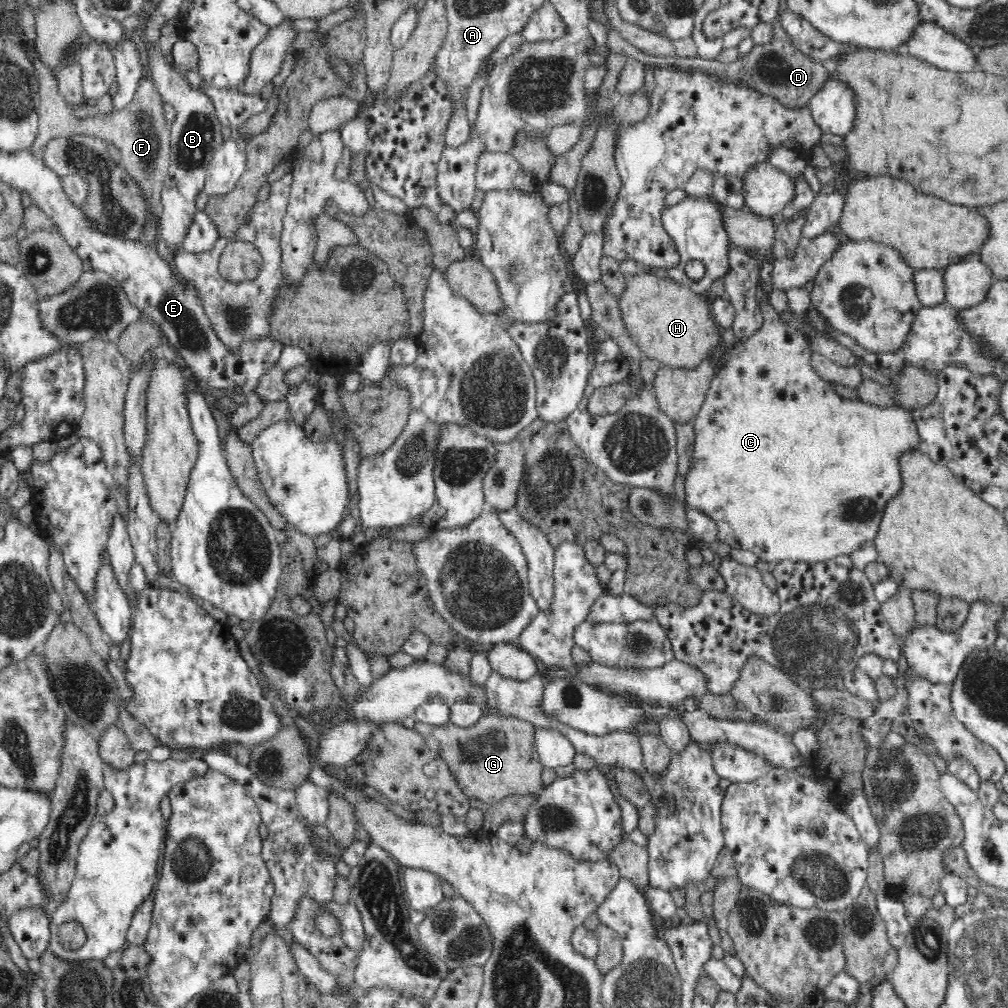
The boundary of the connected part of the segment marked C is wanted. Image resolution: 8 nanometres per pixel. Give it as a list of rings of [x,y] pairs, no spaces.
[[[760,292],[756,296],[763,315],[762,326],[747,340],[734,346],[725,361],[713,376],[707,396],[696,419],[693,421],[696,429],[696,447],[692,470],[684,480],[685,500],[688,508],[698,509],[716,521],[718,525],[719,542],[732,548],[750,550],[758,555],[760,560],[774,564],[779,560],[804,561],[817,563],[835,559],[840,554],[850,554],[860,548],[868,540],[875,540],[880,528],[886,504],[904,488],[902,481],[901,457],[921,451],[922,437],[914,424],[912,410],[892,404],[889,407],[867,403],[862,399],[843,398],[824,381],[810,365],[810,355],[807,340],[792,326],[780,321],[778,313],[767,300],[767,295]]]

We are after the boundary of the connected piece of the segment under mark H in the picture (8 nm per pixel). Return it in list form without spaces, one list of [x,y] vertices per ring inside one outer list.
[[[640,270],[632,276],[626,276],[626,292],[622,294],[619,308],[626,332],[639,346],[644,357],[659,360],[662,366],[693,371],[697,366],[700,367],[702,362],[716,358],[718,355],[716,346],[720,344],[720,332],[718,325],[711,318],[709,303],[707,295],[696,294],[687,286],[678,284],[666,276],[662,278],[653,271]]]

